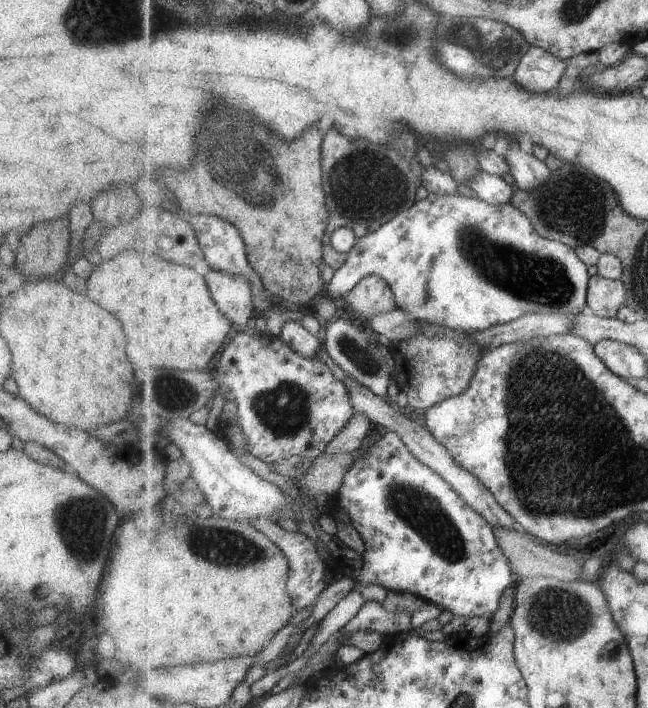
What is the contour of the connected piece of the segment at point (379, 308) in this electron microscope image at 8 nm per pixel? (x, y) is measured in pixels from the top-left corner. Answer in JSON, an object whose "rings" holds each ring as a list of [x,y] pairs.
{"rings":[[[367,275],[345,298],[342,307],[351,308],[363,319],[375,318],[398,308],[389,283],[379,275]]]}

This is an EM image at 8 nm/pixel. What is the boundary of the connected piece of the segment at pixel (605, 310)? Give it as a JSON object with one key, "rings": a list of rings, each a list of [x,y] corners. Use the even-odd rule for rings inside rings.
{"rings":[[[596,274],[588,286],[588,311],[600,317],[615,318],[621,306],[627,302],[627,290],[623,282],[603,278]]]}

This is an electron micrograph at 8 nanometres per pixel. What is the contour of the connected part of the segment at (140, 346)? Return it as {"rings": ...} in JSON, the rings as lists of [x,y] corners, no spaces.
{"rings":[[[120,251],[110,260],[101,260],[92,268],[86,280],[87,296],[103,306],[123,324],[127,338],[127,358],[135,368],[175,369],[180,371],[206,370],[219,348],[225,344],[231,330],[236,329],[230,318],[219,310],[205,276],[193,267],[169,262],[156,254]]]}

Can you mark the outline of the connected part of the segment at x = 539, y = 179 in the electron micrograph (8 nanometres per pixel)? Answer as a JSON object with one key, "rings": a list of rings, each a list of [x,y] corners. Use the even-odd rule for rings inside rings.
{"rings":[[[519,142],[508,144],[505,160],[511,168],[514,182],[521,190],[541,186],[551,176],[551,170],[549,170],[549,166],[545,164],[545,161],[541,162],[537,156],[523,152]]]}

